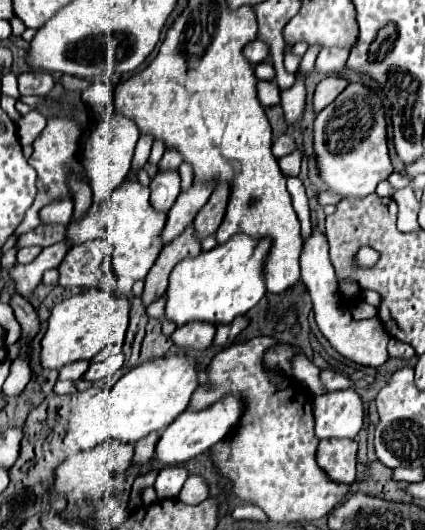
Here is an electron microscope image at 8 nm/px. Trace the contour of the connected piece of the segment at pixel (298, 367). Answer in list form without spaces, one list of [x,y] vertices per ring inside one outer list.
[[[294,353],[290,369],[292,369],[292,377],[298,379],[302,385],[306,385],[314,397],[324,393],[324,389],[318,383],[318,371],[320,369],[306,357],[306,353]]]

